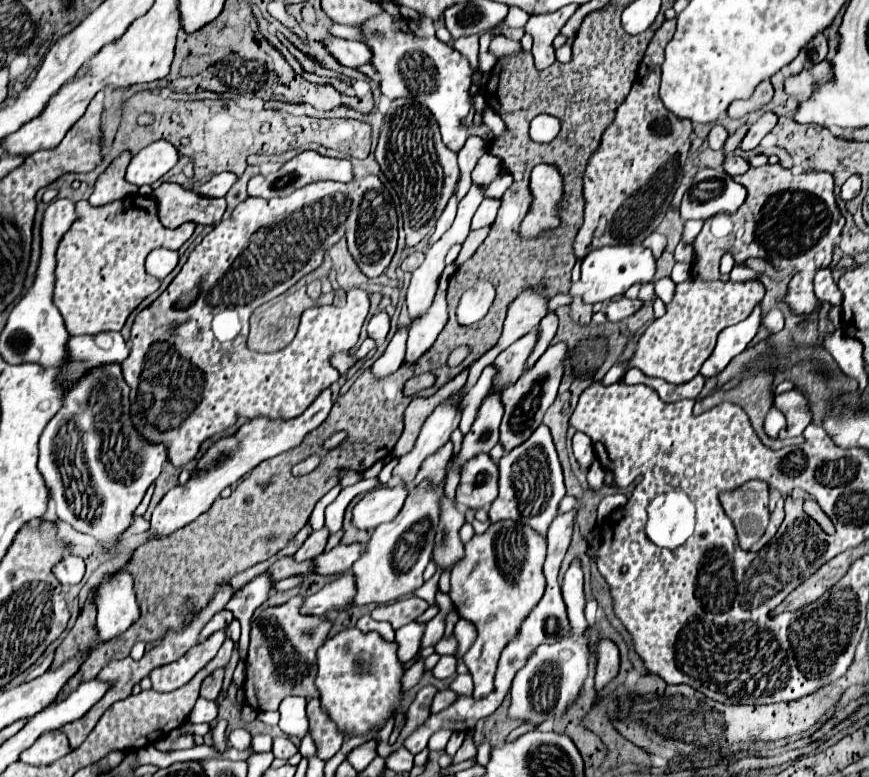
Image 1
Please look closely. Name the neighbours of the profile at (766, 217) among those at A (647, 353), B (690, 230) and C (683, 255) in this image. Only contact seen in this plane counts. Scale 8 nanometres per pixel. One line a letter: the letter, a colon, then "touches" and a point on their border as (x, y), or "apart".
A: touches (703, 279)
B: touches (698, 233)
C: touches (693, 253)

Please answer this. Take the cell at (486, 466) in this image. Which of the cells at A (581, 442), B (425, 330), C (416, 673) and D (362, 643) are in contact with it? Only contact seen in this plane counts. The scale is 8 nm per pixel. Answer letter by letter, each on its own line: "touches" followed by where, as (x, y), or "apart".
A: apart
B: apart
C: apart
D: apart

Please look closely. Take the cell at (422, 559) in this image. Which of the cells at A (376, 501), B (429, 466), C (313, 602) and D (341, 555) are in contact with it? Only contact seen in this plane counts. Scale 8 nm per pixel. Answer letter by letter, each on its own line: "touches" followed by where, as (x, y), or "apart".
A: touches (397, 514)
B: touches (424, 481)
C: touches (355, 587)
D: touches (356, 559)

